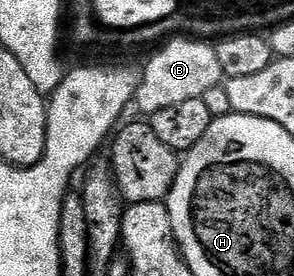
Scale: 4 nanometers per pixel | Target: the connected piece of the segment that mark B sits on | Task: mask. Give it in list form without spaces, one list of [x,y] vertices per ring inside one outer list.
[[[172,38],[149,61],[149,66],[139,77],[135,105],[152,115],[163,107],[175,107],[175,103],[184,103],[187,99],[205,97],[213,88],[220,86],[223,74],[219,67],[217,50],[212,44],[201,39]]]

